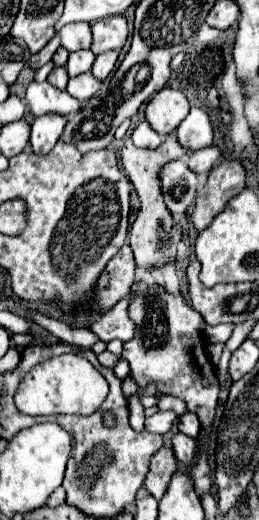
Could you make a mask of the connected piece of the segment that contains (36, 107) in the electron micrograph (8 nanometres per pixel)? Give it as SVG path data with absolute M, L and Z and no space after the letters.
M32 82L28 86L26 100L34 116L44 116L44 114L70 116L74 112L80 112L78 100L74 100L68 92L58 90L48 82Z

